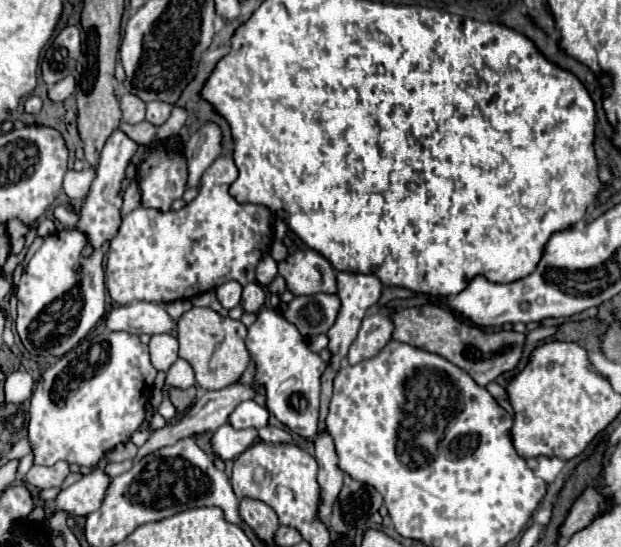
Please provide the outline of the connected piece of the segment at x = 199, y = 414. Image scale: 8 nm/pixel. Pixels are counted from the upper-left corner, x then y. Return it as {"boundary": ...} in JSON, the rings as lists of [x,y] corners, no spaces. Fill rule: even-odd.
{"boundary":[[[236,382],[236,384],[230,384],[230,386],[222,388],[222,390],[208,390],[202,398],[198,398],[198,400],[194,402],[194,406],[192,406],[180,420],[176,420],[176,422],[170,424],[170,426],[166,424],[166,426],[160,428],[160,430],[154,430],[154,432],[150,434],[150,438],[146,440],[146,444],[138,448],[138,454],[136,454],[134,462],[142,460],[144,456],[148,456],[148,454],[152,454],[152,452],[156,452],[156,450],[160,450],[160,448],[164,448],[164,446],[176,444],[180,438],[188,438],[188,436],[194,436],[194,434],[198,434],[198,432],[206,432],[206,430],[216,430],[216,428],[220,428],[222,424],[226,424],[230,412],[232,412],[240,402],[252,400],[252,398],[256,396],[256,390],[258,390],[258,388],[260,388],[260,386],[256,386],[256,384],[240,384],[240,382]]]}

